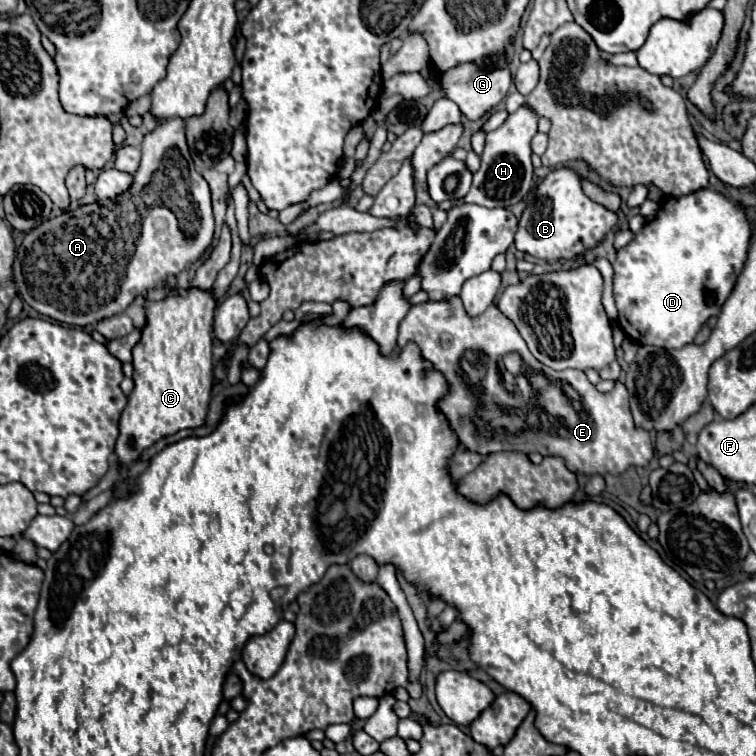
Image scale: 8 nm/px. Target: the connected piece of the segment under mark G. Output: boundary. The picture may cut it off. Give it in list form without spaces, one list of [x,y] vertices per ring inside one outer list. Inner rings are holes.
[[[504,53],[500,55],[488,55],[484,59],[478,59],[476,63],[460,63],[440,77],[440,85],[452,101],[458,103],[460,111],[468,119],[480,119],[484,113],[488,113],[492,107],[496,107],[506,95],[512,85],[510,69],[508,69],[508,59]]]

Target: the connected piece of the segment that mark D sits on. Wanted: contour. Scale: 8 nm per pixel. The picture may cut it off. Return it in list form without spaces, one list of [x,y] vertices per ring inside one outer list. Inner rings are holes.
[[[700,189],[700,191],[694,191],[692,195],[682,195],[682,197],[664,197],[660,201],[660,207],[656,211],[656,217],[646,223],[636,235],[634,239],[616,251],[616,261],[612,263],[614,267],[614,299],[616,299],[616,307],[618,307],[618,323],[622,325],[624,333],[628,337],[632,337],[636,343],[642,343],[642,345],[656,345],[656,347],[664,347],[664,349],[680,349],[688,343],[692,343],[694,335],[700,331],[700,327],[708,321],[708,317],[712,315],[718,315],[724,301],[728,299],[728,295],[732,293],[734,285],[736,285],[736,279],[744,267],[744,261],[746,261],[746,255],[748,255],[748,247],[750,247],[750,237],[752,237],[752,229],[750,229],[750,223],[748,223],[748,217],[746,217],[746,209],[742,205],[736,205],[728,199],[724,199],[722,193],[718,191],[712,191],[712,189]]]

